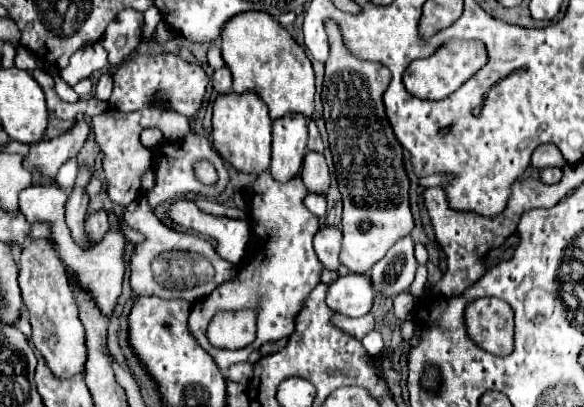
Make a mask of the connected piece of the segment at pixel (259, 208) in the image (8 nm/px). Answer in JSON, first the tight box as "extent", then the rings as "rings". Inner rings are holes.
{"extent":[188,172,322,374],"rings":[[[264,172],[256,178],[256,182],[248,188],[250,200],[250,224],[252,224],[252,248],[254,256],[244,258],[244,266],[240,270],[240,278],[234,282],[226,282],[216,292],[196,302],[188,318],[190,332],[194,332],[196,342],[212,356],[222,374],[226,374],[230,364],[246,362],[248,354],[260,348],[264,342],[288,338],[292,334],[296,310],[300,310],[304,298],[310,290],[320,284],[322,266],[316,262],[316,254],[312,248],[312,238],[318,230],[318,218],[306,210],[302,204],[304,196],[302,178],[294,178],[288,186],[280,186],[272,182],[270,172]],[[258,254],[258,256],[256,256]],[[256,308],[256,340],[242,350],[216,350],[206,338],[206,326],[218,310],[242,310]]]}

